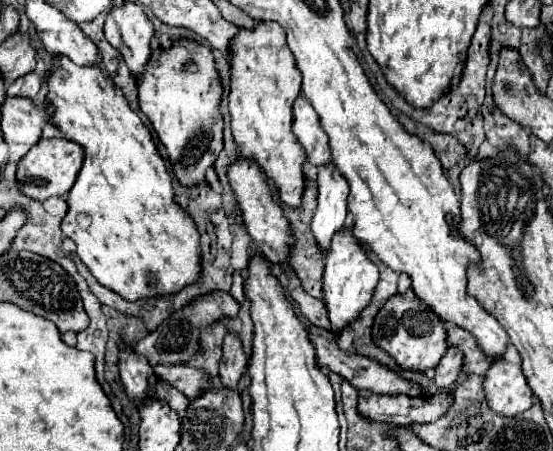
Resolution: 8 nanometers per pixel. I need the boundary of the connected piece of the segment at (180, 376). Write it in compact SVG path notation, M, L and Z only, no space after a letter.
M158 365L154 367L154 373L158 375L158 379L172 383L188 397L198 397L200 391L212 389L210 379L202 375L202 371L190 369L186 365Z

